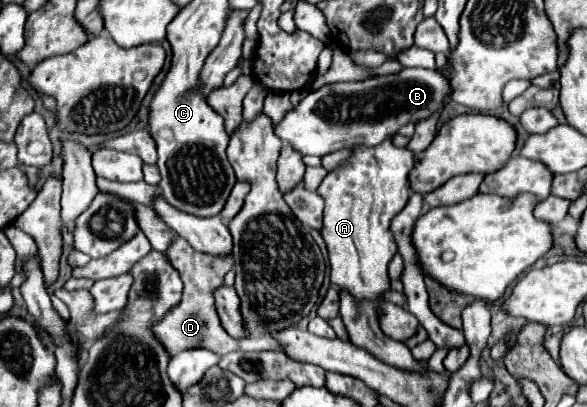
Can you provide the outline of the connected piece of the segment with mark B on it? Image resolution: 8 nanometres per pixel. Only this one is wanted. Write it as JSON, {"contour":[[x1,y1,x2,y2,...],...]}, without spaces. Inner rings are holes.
{"contour":[[402,69,396,75,376,75,366,81,354,81,354,83,332,83,322,89,310,91,294,109,290,109,284,119,274,127,276,137,290,143,298,153,302,155,326,155,334,153,338,149,346,149,352,145,378,145,386,137,394,135,402,125,416,123,420,119,430,117,444,99,452,93,452,87,448,87,448,81,434,69]]}

